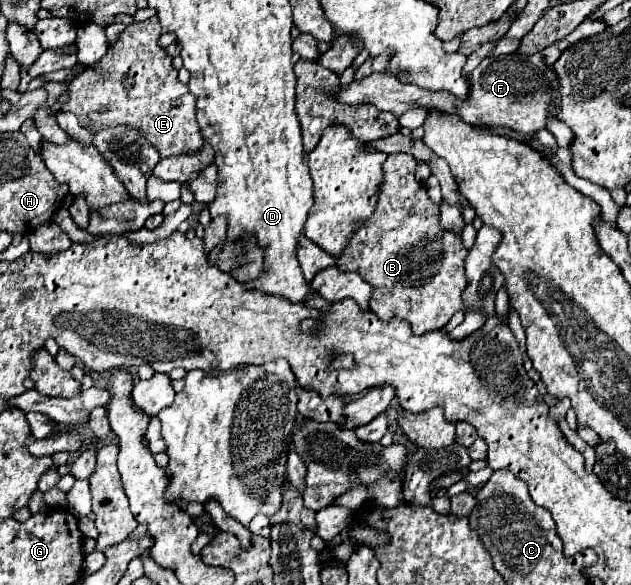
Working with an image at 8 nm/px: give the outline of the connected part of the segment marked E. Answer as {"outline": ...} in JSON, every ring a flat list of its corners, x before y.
{"outline":[[157,17,127,25,119,39,109,43,107,53,69,83,69,99,63,103,61,113,75,113,79,123,91,133,103,127,135,127,139,137,145,137,159,151,161,159,195,155,203,147,203,137,195,121,195,97,177,79,171,57,157,43,159,35,161,25]]}

